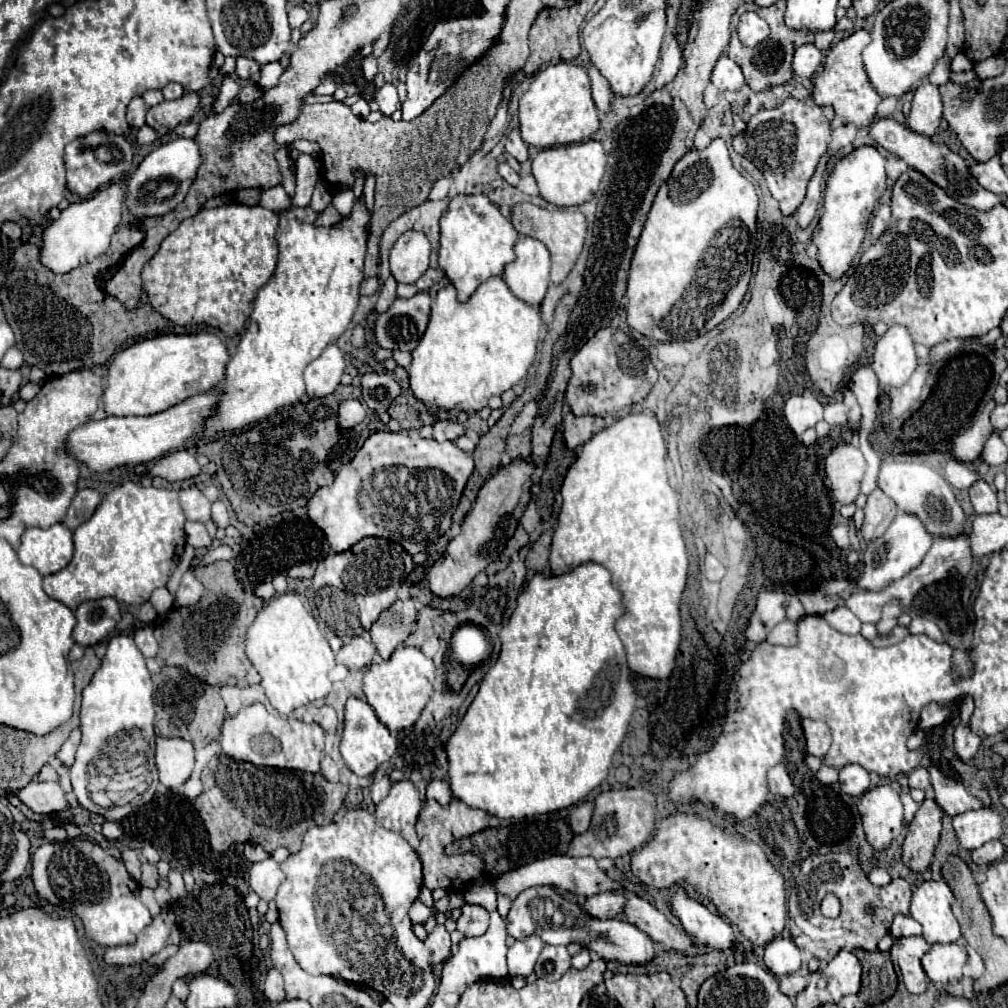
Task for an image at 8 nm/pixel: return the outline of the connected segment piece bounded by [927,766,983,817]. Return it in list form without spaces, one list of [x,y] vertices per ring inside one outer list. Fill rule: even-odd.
[[[927,767],[931,775],[931,785],[935,791],[935,801],[937,805],[951,817],[955,817],[955,809],[969,811],[969,809],[979,809],[983,807],[983,801],[979,797],[973,797],[965,791],[965,787],[959,781],[953,781],[945,777],[941,771],[935,767]]]

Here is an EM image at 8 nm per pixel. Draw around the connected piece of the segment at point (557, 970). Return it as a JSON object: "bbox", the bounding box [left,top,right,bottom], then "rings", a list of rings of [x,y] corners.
{"bbox":[535,945,571,981],"rings":[[[553,945],[543,947],[539,961],[535,965],[537,977],[547,981],[561,979],[569,969],[571,969],[571,955],[567,953],[565,947],[553,947]]]}

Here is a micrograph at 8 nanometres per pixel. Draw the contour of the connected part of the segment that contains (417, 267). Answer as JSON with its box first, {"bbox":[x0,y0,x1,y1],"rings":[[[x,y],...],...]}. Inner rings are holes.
{"bbox":[391,231,431,283],"rings":[[[423,231],[403,233],[391,249],[391,273],[397,283],[415,283],[429,269],[431,243]]]}

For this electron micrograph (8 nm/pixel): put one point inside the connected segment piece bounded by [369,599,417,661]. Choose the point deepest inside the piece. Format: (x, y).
(394, 625)

